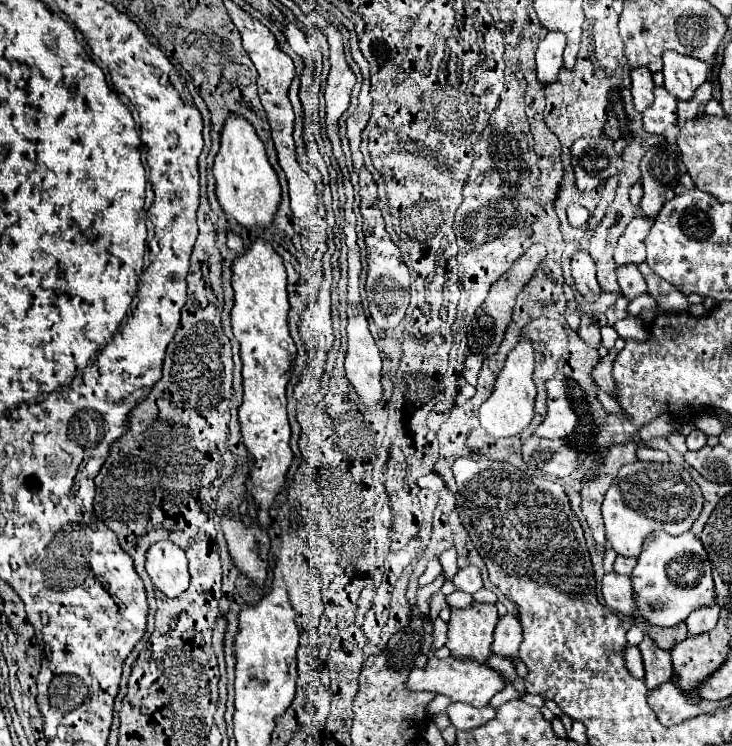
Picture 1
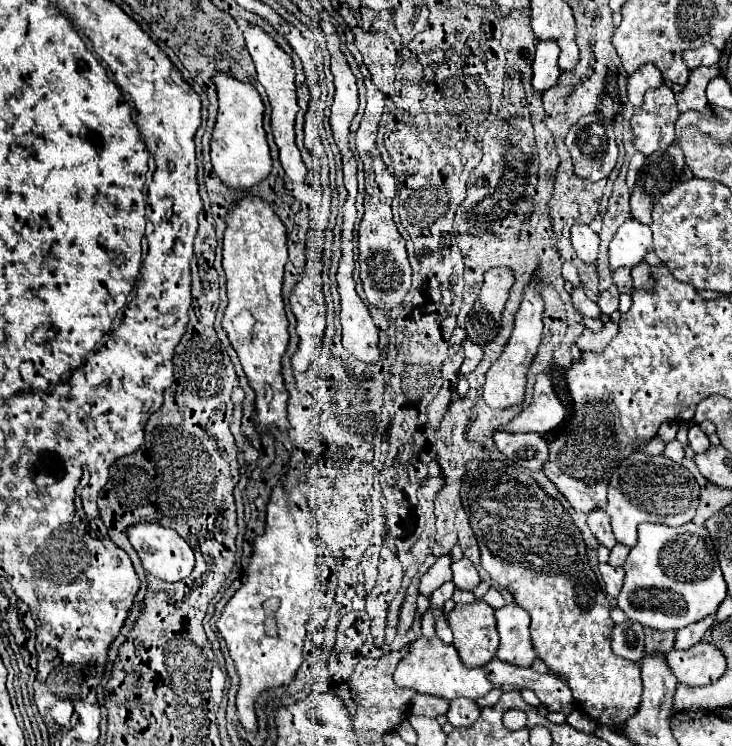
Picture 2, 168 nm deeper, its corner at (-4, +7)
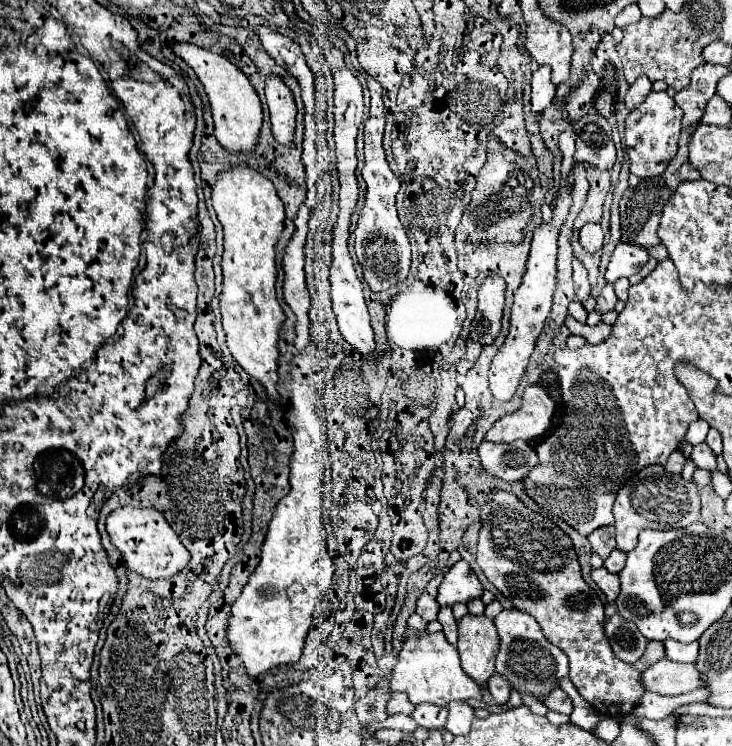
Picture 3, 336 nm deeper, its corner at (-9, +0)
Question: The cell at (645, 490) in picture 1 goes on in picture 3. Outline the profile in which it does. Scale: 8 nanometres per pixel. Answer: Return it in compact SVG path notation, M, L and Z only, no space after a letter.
M647 466L637 472L617 494L615 514L615 542L617 548L629 552L637 544L637 536L643 528L651 530L675 530L685 528L699 520L699 490L695 484L683 480L681 474L669 474L663 466Z

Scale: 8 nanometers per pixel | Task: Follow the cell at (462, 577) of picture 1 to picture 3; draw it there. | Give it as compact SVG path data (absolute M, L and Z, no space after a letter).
M465 560L453 564L447 574L443 574L443 582L437 592L439 606L455 606L459 602L467 604L473 598L481 598L483 586L475 572L469 568Z

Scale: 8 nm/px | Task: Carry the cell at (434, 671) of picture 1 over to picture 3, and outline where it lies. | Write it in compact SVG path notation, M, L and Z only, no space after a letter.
M417 632L403 642L397 664L391 672L389 688L393 692L405 692L409 702L413 704L429 702L437 706L447 706L453 700L481 700L481 686L463 672L463 668L459 666L459 652L445 640L443 632Z

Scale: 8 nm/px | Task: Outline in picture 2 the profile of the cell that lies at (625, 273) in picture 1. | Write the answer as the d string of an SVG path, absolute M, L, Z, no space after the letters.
M622 267L614 271L614 283L620 289L620 293L630 293L632 291L632 277L630 277L630 269Z

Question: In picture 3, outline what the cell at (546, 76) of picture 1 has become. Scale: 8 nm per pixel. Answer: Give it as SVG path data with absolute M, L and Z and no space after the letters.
M539 66L533 72L533 78L531 78L531 112L533 114L543 112L555 96L555 86L551 84L549 78L551 78L549 66Z

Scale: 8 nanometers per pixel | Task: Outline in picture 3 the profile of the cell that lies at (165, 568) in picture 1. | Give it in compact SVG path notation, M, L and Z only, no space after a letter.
M121 506L113 510L105 522L107 534L113 546L121 552L123 564L151 580L171 578L179 570L189 564L189 552L181 544L175 530L169 526L165 516L155 508L139 508L139 506Z

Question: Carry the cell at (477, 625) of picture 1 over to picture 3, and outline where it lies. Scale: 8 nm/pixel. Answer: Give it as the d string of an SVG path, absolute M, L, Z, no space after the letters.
M471 616L459 620L461 668L479 684L487 686L487 680L495 674L495 656L499 650L499 638L493 620L487 616Z

